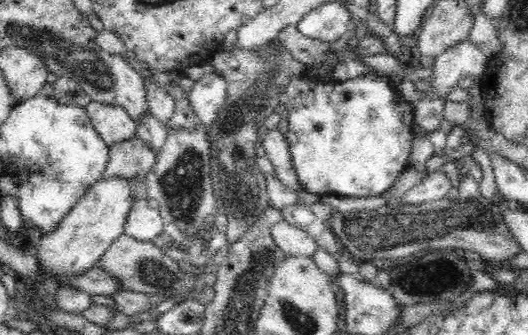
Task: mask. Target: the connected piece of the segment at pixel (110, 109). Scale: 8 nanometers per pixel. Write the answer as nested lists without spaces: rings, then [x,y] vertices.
[[[91,101],[86,108],[95,132],[108,147],[136,136],[137,123],[122,107]]]

